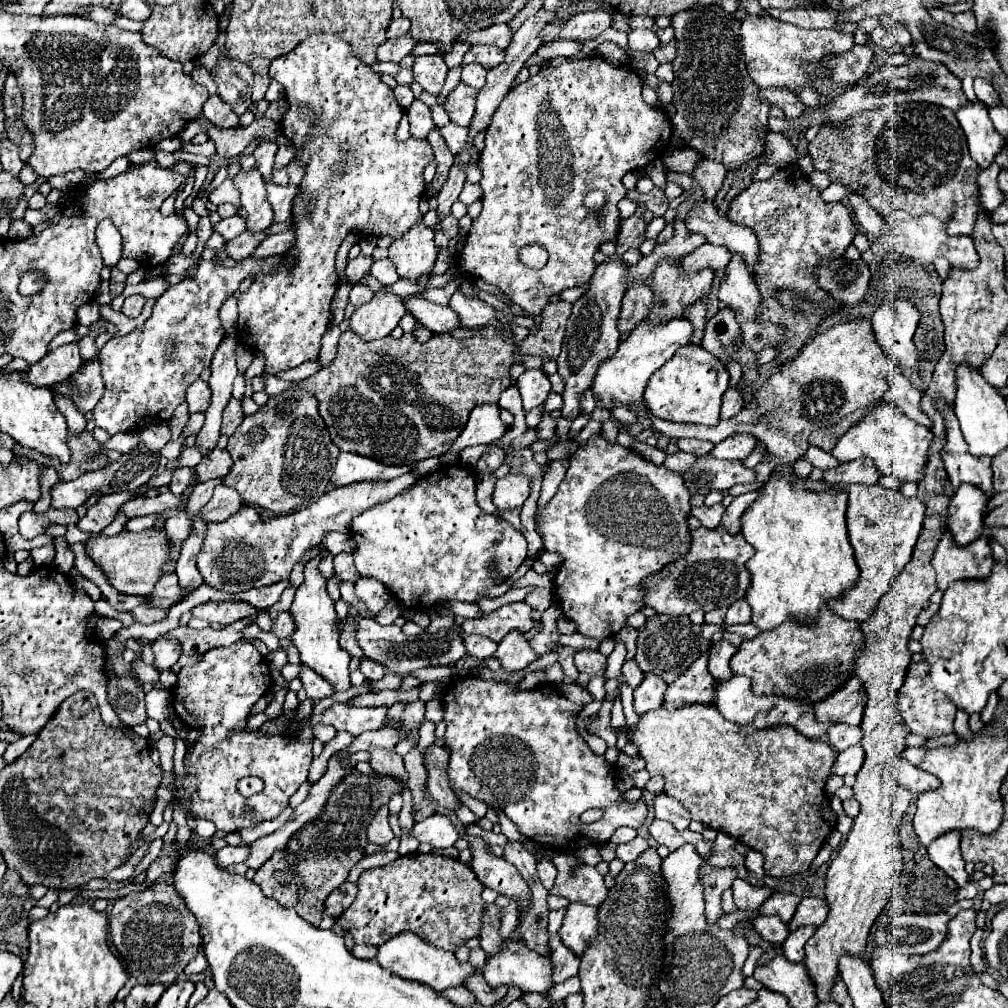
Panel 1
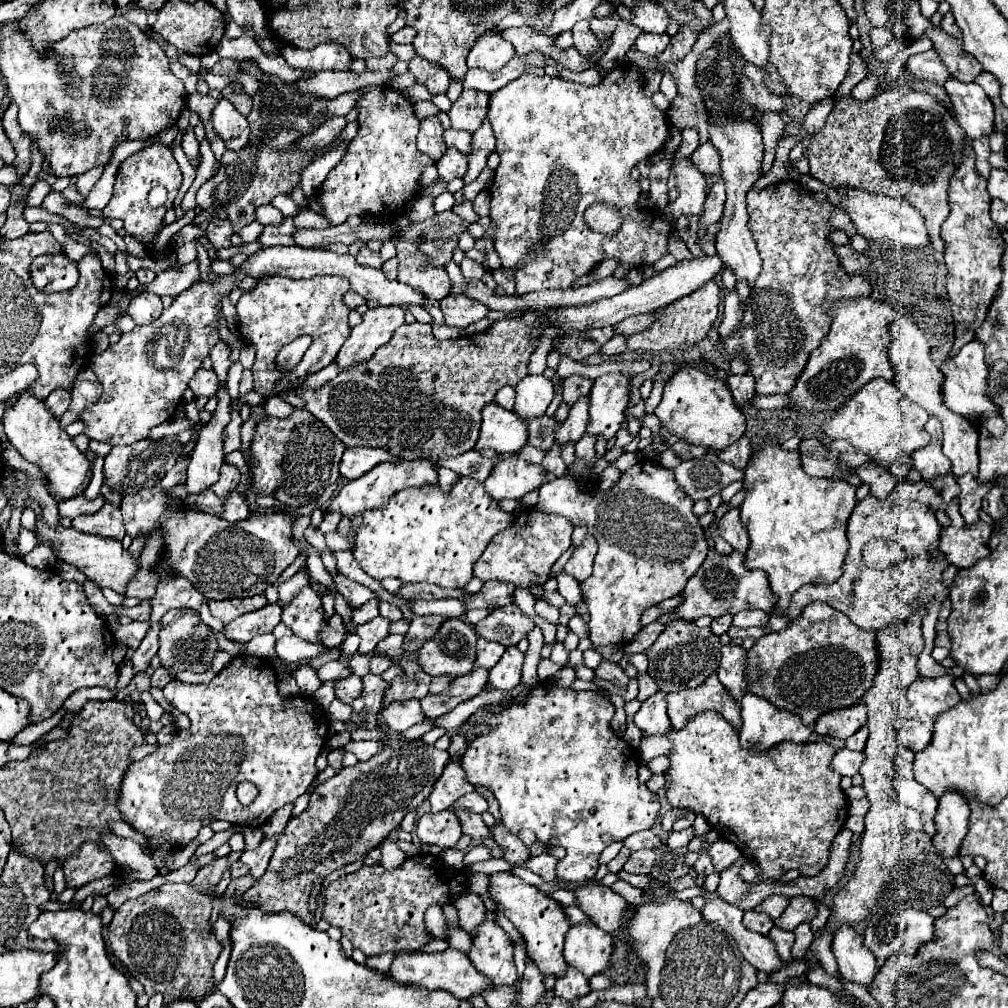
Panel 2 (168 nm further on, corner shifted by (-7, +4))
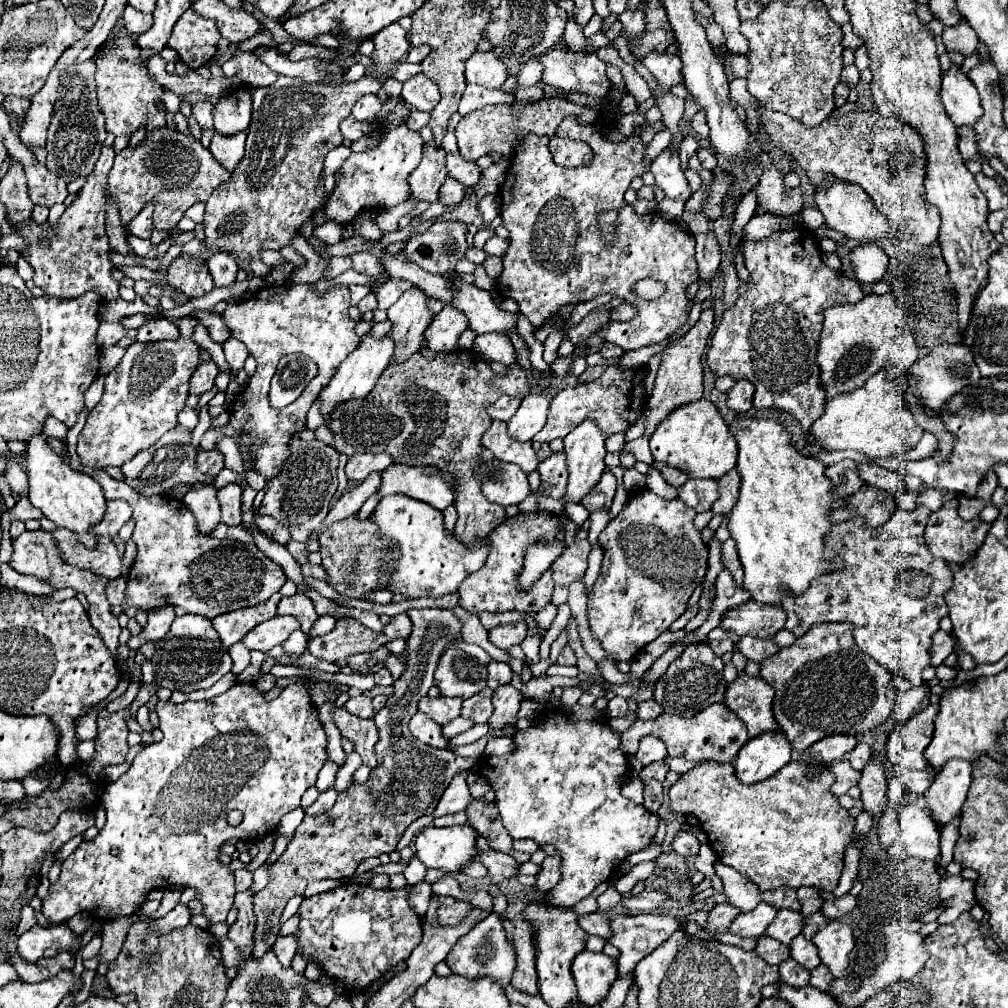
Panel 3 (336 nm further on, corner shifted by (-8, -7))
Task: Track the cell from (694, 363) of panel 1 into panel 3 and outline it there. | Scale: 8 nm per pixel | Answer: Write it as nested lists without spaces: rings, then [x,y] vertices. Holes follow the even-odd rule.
[[[698,399],[694,403],[672,409],[652,433],[650,451],[656,461],[676,465],[678,469],[684,469],[690,477],[704,479],[720,479],[724,473],[728,473],[728,469],[736,467],[738,459],[736,437],[716,405],[708,399]]]

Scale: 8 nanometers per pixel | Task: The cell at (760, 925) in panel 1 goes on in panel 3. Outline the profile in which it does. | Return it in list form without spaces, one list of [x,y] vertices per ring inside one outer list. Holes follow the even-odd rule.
[[[792,957],[784,959],[780,965],[778,965],[778,971],[780,971],[780,979],[792,987],[804,987],[808,985],[808,979],[810,979],[810,971],[804,969],[802,965],[798,965]]]

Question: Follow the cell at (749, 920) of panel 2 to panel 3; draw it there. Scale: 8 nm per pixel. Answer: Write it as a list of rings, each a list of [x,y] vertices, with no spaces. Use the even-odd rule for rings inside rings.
[[[762,935],[762,937],[756,939],[754,953],[760,955],[760,957],[762,957],[766,963],[770,963],[770,965],[778,965],[780,961],[784,961],[784,959],[790,955],[790,947],[780,945],[780,941]]]

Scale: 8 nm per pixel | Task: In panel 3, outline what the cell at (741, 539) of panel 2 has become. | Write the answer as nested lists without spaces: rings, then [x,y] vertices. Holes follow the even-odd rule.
[[[728,539],[722,543],[722,563],[724,563],[724,567],[730,569],[734,581],[738,581],[738,585],[742,585],[742,565],[740,565],[740,557],[738,557],[734,539]]]

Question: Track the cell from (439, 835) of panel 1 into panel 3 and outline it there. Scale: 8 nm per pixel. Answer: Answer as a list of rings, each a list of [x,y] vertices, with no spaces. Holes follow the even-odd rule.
[[[470,825],[426,827],[416,837],[416,857],[426,867],[458,873],[476,853],[476,831]]]

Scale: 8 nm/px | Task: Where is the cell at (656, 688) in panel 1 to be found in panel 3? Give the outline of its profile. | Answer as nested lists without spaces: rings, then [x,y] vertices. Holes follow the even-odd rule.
[[[644,735],[640,739],[640,747],[638,747],[638,753],[634,757],[638,761],[642,761],[642,765],[662,761],[666,757],[666,745],[664,745],[662,739],[658,739],[654,735]]]

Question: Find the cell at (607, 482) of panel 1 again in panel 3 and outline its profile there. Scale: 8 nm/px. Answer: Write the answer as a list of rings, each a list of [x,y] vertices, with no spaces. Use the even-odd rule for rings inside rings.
[[[642,487],[630,495],[624,509],[600,533],[598,543],[604,551],[602,583],[594,585],[594,595],[588,603],[588,621],[592,635],[614,661],[630,661],[640,649],[666,631],[672,621],[686,611],[692,591],[702,583],[708,563],[708,545],[702,541],[700,531],[692,525],[694,517],[696,511],[688,509],[682,501],[666,501]]]

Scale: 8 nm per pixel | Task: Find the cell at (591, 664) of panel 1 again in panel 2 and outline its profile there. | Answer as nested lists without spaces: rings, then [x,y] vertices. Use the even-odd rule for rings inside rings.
[[[601,662],[601,666],[595,670],[595,676],[601,680],[609,680],[613,686],[627,686],[629,684],[629,676],[611,662]]]

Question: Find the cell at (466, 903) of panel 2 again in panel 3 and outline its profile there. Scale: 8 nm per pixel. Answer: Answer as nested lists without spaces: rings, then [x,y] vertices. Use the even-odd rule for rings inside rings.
[[[456,901],[450,907],[438,907],[436,915],[438,915],[438,921],[442,925],[456,927],[456,925],[460,925],[468,917],[470,911],[472,911],[472,903],[468,903],[468,901]]]

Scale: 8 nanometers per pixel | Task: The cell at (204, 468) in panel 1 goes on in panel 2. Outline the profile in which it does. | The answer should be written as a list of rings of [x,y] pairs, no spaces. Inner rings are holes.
[[[223,464],[221,466],[221,478],[213,484],[213,492],[221,498],[221,500],[225,500],[233,490],[235,490],[235,486],[239,484],[239,470],[235,468],[235,466],[231,466],[231,464]]]

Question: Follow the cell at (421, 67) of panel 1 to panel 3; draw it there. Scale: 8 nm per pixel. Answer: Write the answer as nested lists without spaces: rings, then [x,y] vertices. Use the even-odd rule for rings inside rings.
[[[418,73],[416,77],[404,83],[402,99],[418,111],[432,111],[440,101],[440,93],[434,81],[424,77],[424,73]]]

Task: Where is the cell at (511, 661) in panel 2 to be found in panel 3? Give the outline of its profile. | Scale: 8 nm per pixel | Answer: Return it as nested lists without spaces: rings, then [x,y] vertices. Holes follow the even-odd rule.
[[[504,683],[494,691],[494,697],[492,697],[494,713],[488,719],[494,735],[500,735],[500,729],[506,723],[516,723],[516,713],[520,709],[520,701],[522,701],[522,693],[516,687],[512,687],[510,683]]]

